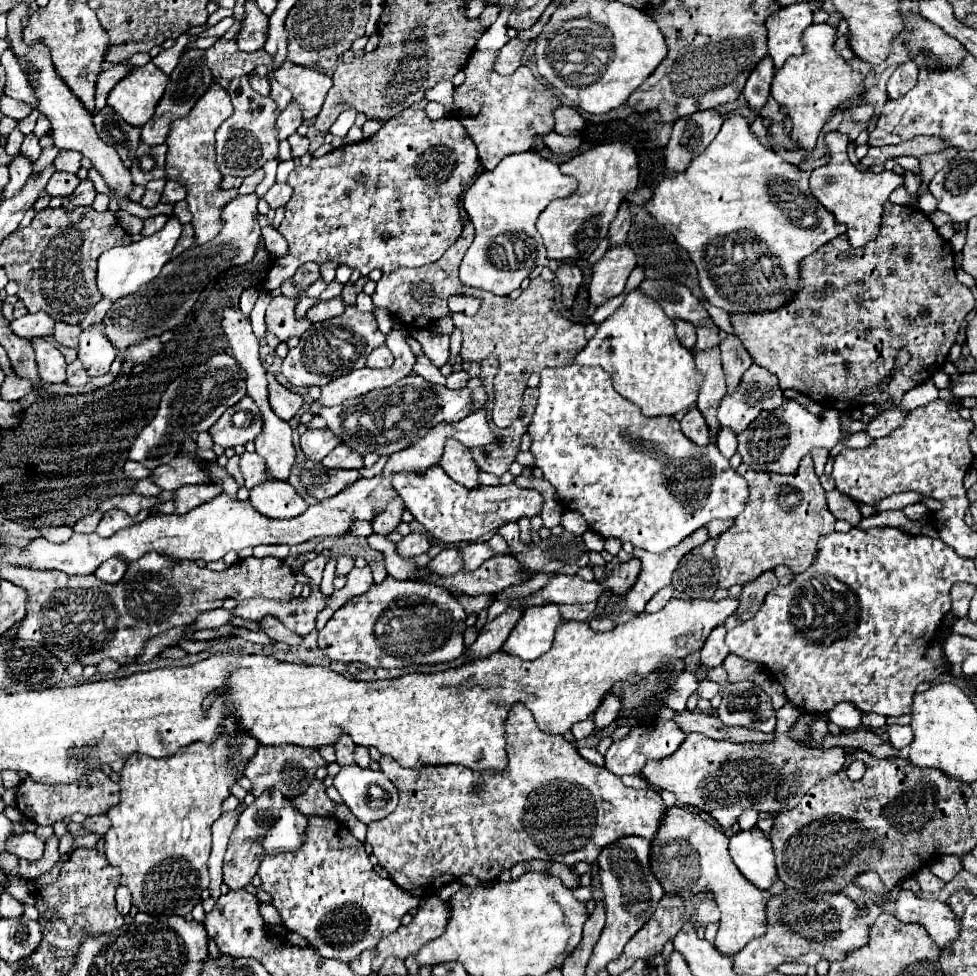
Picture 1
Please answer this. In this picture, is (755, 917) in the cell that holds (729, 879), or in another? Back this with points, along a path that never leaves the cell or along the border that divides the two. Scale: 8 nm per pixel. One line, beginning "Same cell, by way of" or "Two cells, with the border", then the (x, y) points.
Same cell, by way of (742, 898)

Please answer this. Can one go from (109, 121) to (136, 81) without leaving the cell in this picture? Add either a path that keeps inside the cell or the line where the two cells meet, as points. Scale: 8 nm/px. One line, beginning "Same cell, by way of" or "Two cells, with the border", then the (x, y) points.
Two cells, with the border (107, 105), (111, 106), (131, 126), (141, 127)

